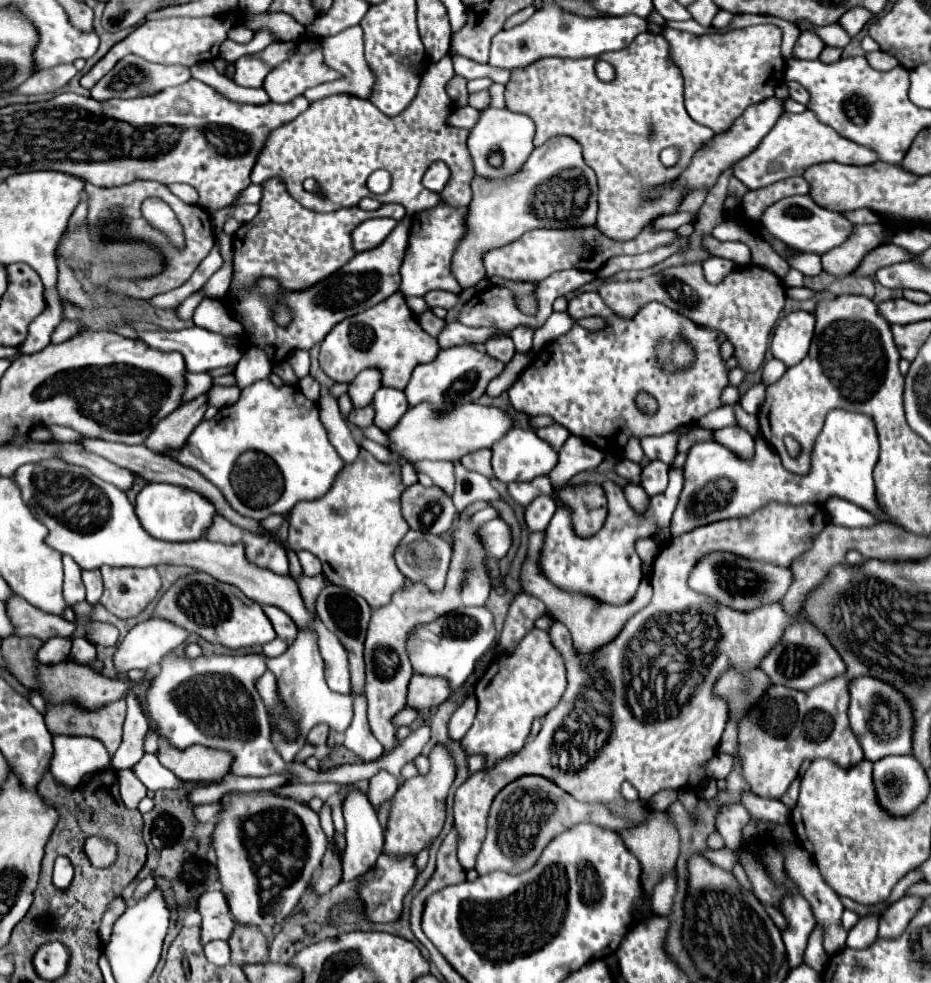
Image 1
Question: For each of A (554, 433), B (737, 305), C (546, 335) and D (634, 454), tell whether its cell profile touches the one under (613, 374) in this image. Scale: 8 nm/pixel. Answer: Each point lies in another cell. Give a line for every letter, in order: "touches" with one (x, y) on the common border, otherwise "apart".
A: touches (563, 425)
B: touches (659, 303)
C: touches (561, 334)
D: touches (627, 442)

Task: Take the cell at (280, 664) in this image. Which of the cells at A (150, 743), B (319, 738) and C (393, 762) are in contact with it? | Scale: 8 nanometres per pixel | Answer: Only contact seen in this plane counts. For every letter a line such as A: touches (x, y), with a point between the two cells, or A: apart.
A: apart
B: touches (313, 727)
C: touches (277, 750)

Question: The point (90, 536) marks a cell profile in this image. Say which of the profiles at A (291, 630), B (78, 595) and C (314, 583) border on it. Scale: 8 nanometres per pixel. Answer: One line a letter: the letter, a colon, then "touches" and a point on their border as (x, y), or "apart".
A: touches (283, 611)
B: touches (74, 560)
C: touches (303, 601)

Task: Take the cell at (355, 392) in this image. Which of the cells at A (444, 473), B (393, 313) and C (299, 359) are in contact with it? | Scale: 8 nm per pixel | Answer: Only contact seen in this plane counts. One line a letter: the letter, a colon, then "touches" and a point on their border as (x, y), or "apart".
A: apart
B: touches (369, 368)
C: apart

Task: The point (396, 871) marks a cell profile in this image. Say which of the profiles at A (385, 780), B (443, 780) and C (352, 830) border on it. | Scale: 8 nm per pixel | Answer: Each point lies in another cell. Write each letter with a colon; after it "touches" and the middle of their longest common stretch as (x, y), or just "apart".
A: apart
B: touches (399, 855)
C: touches (373, 866)

